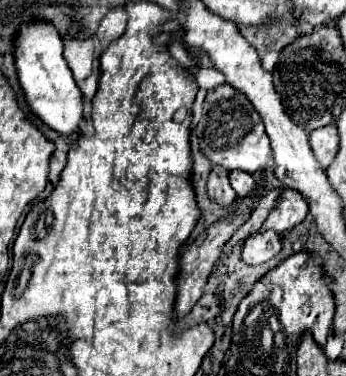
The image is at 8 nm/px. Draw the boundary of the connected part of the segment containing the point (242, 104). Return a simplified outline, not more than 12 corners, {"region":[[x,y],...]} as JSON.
{"region":[[241,91],[205,95],[201,153],[229,173],[237,195],[273,155],[259,113]]}

